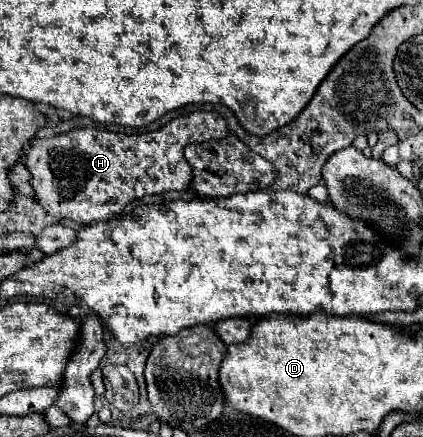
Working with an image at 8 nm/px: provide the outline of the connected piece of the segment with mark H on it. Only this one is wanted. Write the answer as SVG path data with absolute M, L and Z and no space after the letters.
M214 112L180 116L160 130L140 134L76 128L52 138L36 138L26 152L26 168L32 174L36 200L48 214L90 224L118 216L130 202L148 194L186 190L192 182L192 168L182 156L184 144L220 140L226 134L226 122Z

